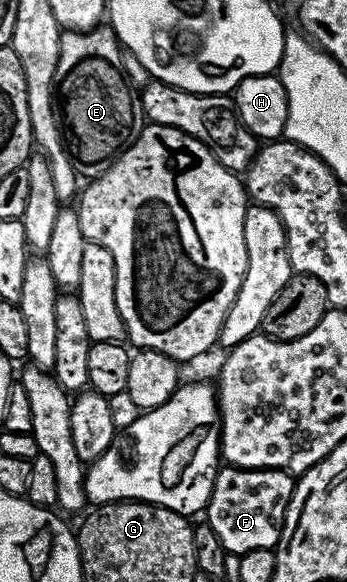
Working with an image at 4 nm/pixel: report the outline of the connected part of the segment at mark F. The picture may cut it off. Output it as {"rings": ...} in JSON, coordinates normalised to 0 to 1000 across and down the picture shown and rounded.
{"rings":[[[646,799],[625,808],[622,825],[611,835],[611,852],[599,857],[594,873],[594,895],[605,902],[605,909],[617,909],[617,916],[628,916],[628,930],[640,930],[648,948],[674,950],[671,955],[689,957],[715,952],[718,947],[767,947],[793,942],[810,931],[807,911],[818,905],[818,883],[830,878],[830,863],[841,857],[841,826],[844,818],[818,808],[738,808],[732,804],[697,804]]]}

